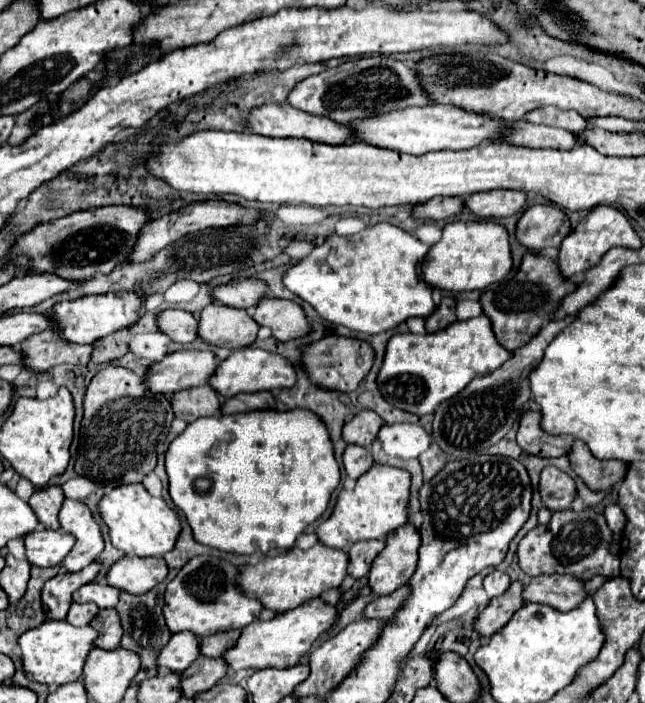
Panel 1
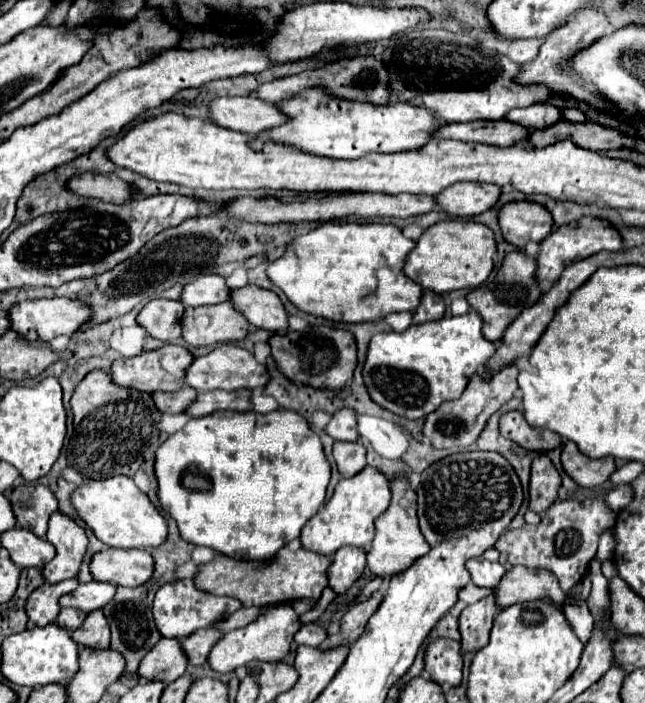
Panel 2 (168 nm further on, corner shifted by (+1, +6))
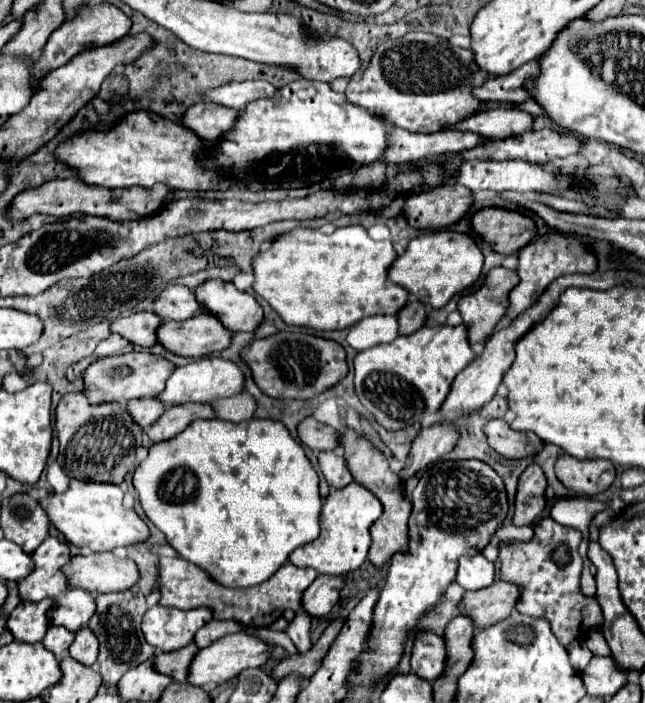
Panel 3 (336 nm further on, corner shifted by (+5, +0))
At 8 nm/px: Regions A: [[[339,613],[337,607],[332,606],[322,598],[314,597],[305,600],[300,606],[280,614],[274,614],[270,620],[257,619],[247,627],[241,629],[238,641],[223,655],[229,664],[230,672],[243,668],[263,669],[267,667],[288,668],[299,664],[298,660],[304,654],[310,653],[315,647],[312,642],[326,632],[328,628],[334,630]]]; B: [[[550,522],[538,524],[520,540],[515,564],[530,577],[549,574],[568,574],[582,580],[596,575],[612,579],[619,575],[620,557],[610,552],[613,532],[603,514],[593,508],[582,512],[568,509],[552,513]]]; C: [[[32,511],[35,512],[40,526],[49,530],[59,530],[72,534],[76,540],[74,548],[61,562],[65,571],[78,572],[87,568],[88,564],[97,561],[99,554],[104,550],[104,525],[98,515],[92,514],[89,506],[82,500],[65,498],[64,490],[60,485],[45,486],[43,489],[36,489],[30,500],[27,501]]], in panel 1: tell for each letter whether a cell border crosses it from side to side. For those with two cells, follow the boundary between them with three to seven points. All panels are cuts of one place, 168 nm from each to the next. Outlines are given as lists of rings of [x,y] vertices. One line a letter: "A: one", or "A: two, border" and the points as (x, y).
A: one
B: one
C: two, border (65, 498), (61, 503), (58, 513), (61, 528)

